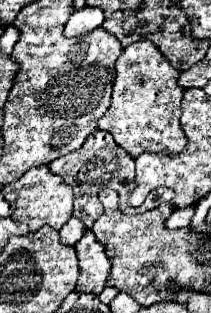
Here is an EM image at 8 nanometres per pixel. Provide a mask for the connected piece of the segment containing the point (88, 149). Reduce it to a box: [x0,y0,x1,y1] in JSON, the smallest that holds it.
[48,129,174,229]

